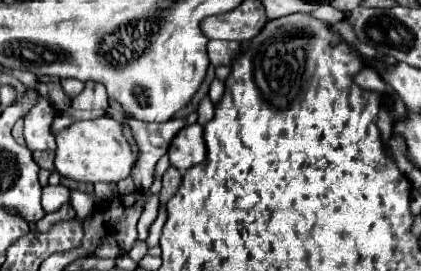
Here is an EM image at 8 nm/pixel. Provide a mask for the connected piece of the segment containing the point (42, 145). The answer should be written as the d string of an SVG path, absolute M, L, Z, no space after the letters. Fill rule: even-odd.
M38 97L36 105L24 117L24 137L30 151L54 151L56 141L52 135L52 123L56 109L44 97Z

